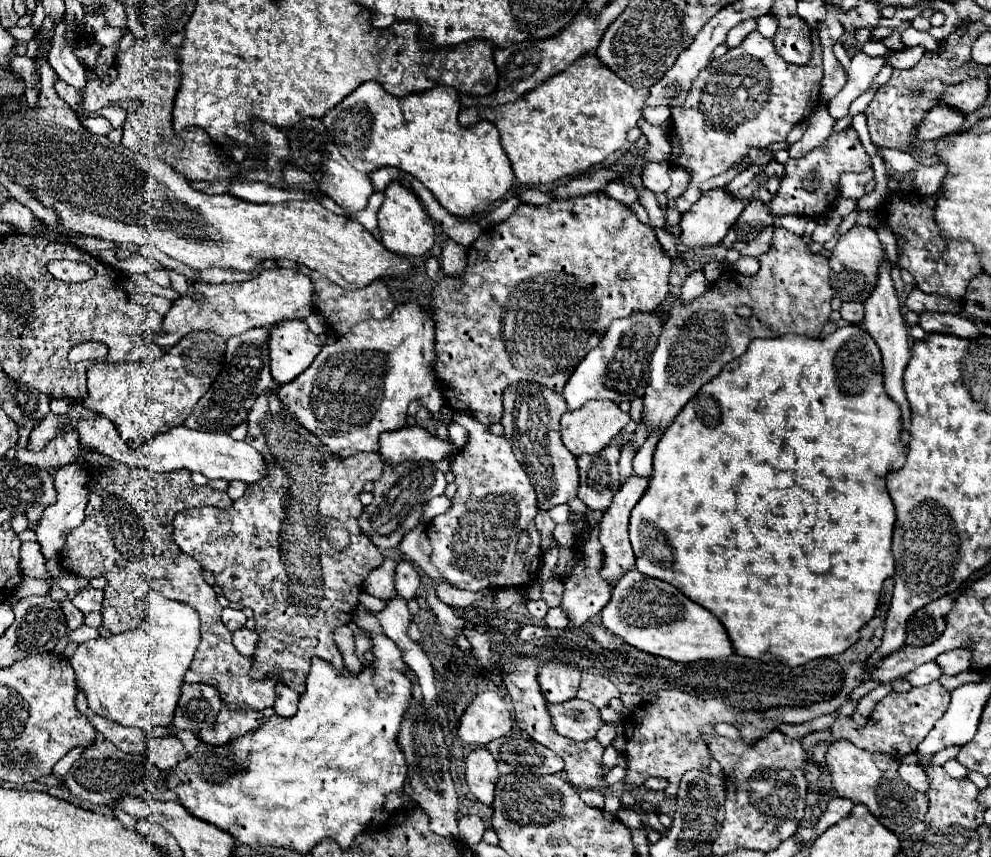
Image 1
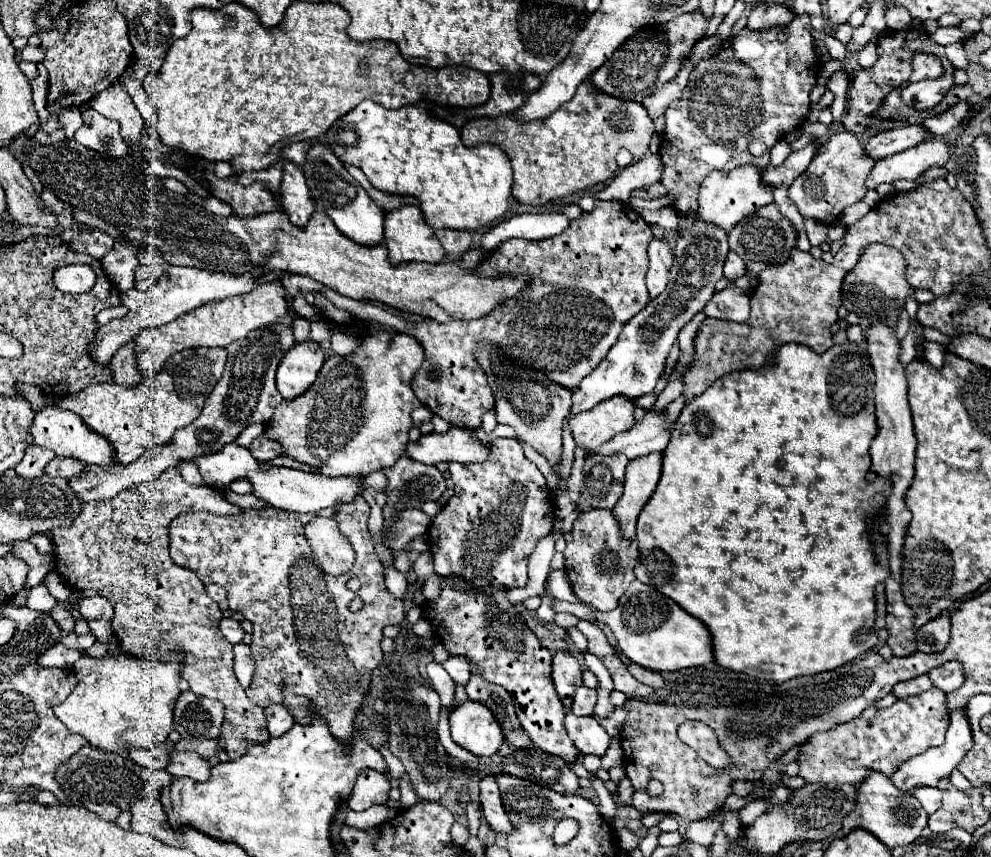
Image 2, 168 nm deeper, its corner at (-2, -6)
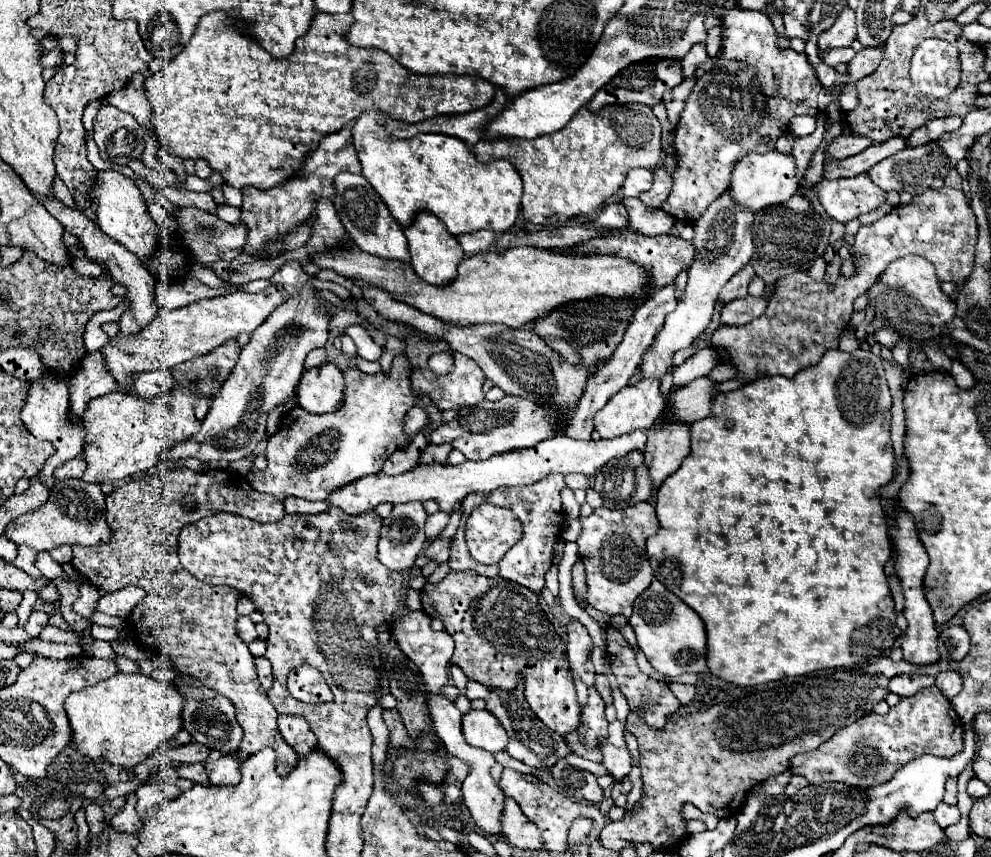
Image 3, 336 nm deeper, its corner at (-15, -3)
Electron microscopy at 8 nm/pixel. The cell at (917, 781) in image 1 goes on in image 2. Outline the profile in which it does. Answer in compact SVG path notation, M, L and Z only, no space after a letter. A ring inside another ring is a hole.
M925 785L915 787L915 789L913 789L913 795L919 799L919 803L923 805L923 809L925 809L929 815L935 813L935 811L939 809L939 805L941 805L941 793L939 793L937 787L925 787Z

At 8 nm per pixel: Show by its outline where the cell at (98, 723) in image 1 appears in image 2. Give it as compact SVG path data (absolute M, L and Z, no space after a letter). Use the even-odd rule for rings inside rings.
M165 745L145 747L145 749L127 749L127 755L129 755L129 759L133 759L149 769L165 769L167 767L167 747Z

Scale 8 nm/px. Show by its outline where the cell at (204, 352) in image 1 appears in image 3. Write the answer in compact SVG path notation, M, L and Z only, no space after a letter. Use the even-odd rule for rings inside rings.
M172 390L168 398L144 400L136 394L110 392L100 398L92 398L88 406L88 414L84 414L84 450L82 458L86 462L86 470L82 480L90 484L114 484L116 480L124 480L136 472L144 472L154 466L162 454L172 450L178 442L190 440L210 408L208 398L200 398L190 390Z

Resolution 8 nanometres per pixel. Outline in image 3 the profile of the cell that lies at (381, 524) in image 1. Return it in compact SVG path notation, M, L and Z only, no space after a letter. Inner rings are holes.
M446 442L446 444L440 444L440 446L436 446L436 444L428 444L426 450L424 450L422 456L420 456L420 464L434 464L434 462L444 464L452 448L454 448L454 446L448 444L448 442Z

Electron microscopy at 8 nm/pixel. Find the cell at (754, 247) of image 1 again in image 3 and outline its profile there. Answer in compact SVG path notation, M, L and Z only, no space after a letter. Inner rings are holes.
M744 266L744 272L732 276L732 278L728 280L728 284L720 290L718 302L724 306L724 304L728 304L728 302L732 302L732 300L736 300L736 298L748 296L748 284L750 284L752 276L754 276L752 266Z

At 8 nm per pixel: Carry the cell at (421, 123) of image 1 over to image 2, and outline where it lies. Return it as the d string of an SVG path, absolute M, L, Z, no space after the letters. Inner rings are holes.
M365 99L331 125L331 129L327 131L327 143L333 147L335 155L343 163L359 167L375 189L395 195L419 197L423 217L431 227L473 231L503 217L509 207L513 167L507 153L491 143L481 143L477 147L463 145L459 129L435 117L431 113L431 103L427 101L417 101L415 105L391 111L375 105L375 101L371 99Z

